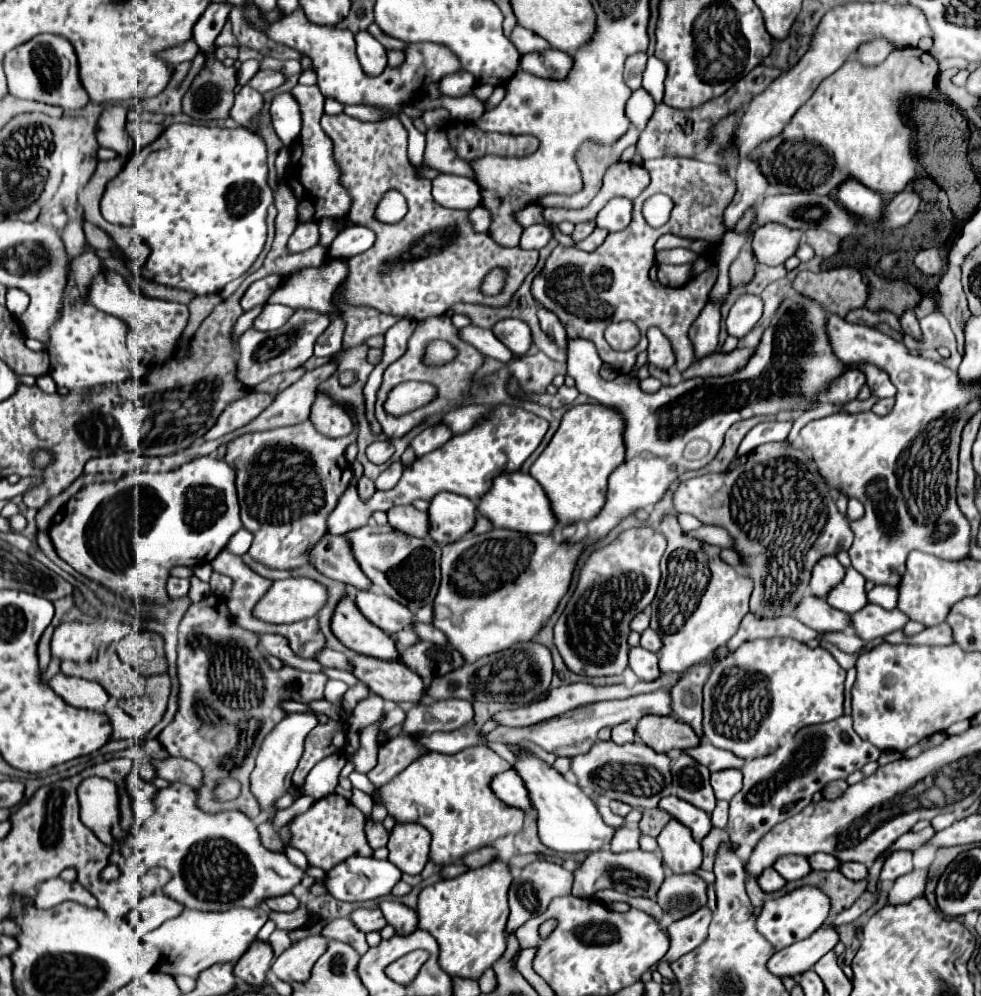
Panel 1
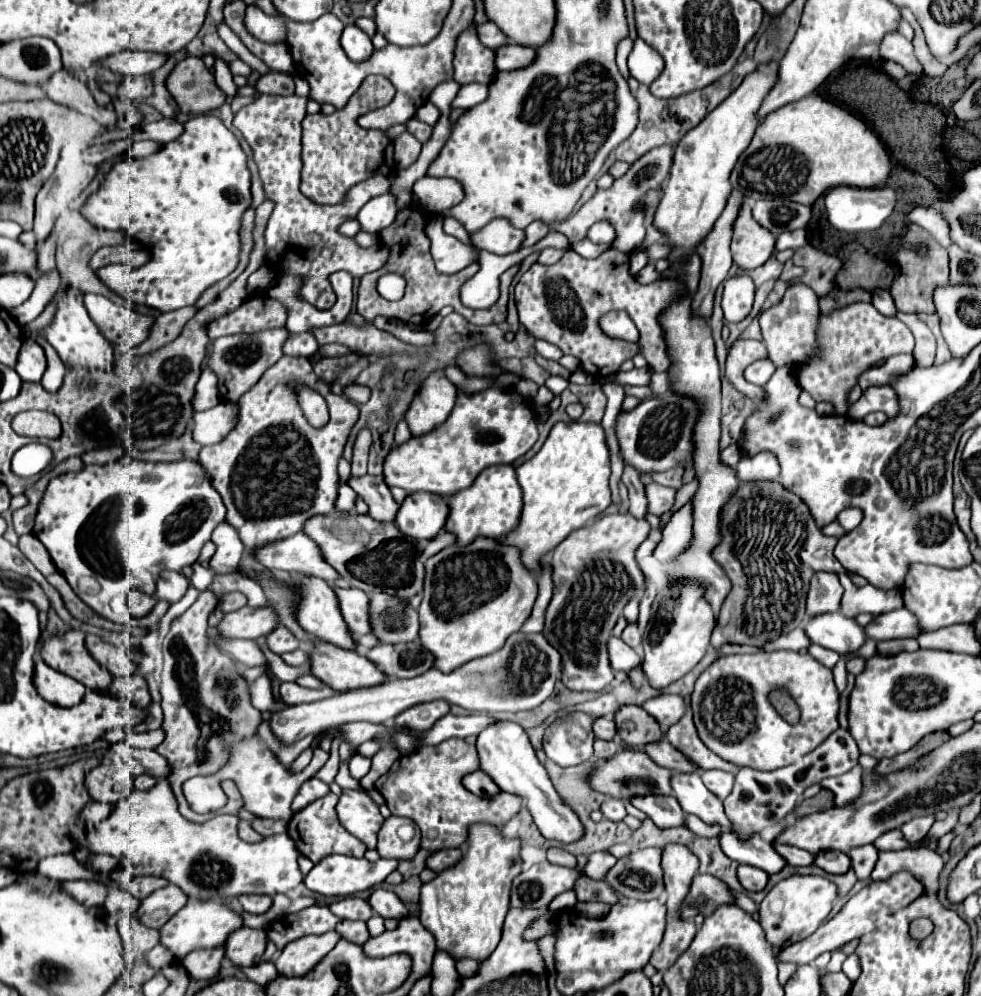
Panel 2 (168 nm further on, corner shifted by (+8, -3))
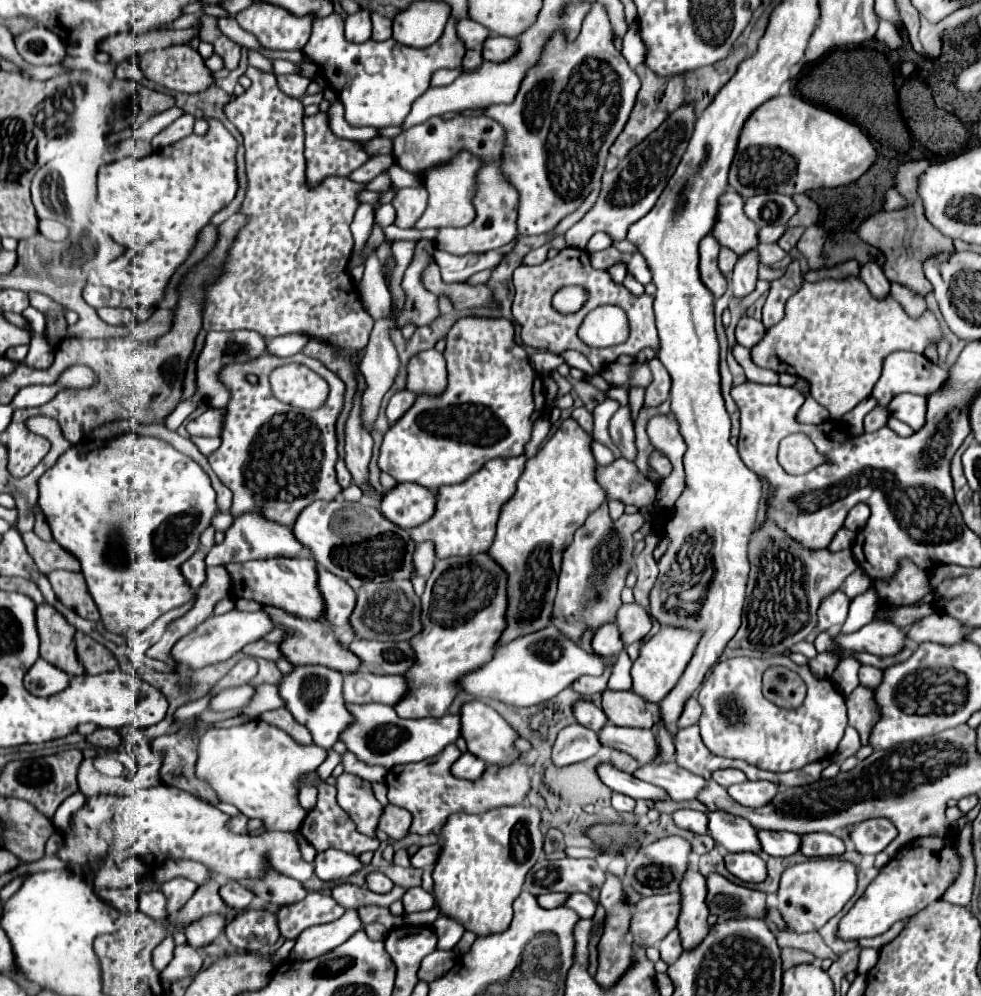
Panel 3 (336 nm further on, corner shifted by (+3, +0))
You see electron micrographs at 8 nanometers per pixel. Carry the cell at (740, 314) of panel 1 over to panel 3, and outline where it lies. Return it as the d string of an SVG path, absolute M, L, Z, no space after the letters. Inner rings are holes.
M758 251L746 253L746 257L740 257L734 273L732 273L732 289L736 299L744 299L756 289L758 281Z

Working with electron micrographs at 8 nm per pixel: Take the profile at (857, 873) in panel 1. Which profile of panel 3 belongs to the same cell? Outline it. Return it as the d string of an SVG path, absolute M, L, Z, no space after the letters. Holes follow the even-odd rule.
M814 833L802 837L800 853L806 857L840 857L844 853L844 841L838 835L830 833Z

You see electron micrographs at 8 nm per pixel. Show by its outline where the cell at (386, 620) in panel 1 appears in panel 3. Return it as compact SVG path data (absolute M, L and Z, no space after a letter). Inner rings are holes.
M318 567L318 587L322 589L322 597L326 597L326 621L350 629L350 615L356 605L356 593L352 587L322 567Z

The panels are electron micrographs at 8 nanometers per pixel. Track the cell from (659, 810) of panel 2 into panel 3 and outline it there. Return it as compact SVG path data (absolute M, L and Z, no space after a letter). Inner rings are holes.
M610 763L598 765L598 775L600 775L602 783L608 785L612 791L628 795L632 799L646 799L646 801L652 801L652 803L660 803L660 801L668 799L668 793L664 789L658 789L650 783L642 783L634 775L618 771Z

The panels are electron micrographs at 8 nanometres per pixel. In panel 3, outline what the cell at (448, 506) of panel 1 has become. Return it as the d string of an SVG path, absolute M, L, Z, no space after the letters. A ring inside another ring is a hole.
M400 483L382 499L382 515L402 529L426 523L436 511L438 495L422 485Z

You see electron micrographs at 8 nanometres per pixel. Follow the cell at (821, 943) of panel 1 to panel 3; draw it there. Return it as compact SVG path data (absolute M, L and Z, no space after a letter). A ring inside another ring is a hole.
M954 833L944 839L918 837L908 843L888 865L884 865L878 877L866 887L864 895L852 905L852 909L840 919L836 937L842 941L858 941L862 937L876 937L888 931L896 921L908 919L922 911L930 901L936 901L950 887L958 871L958 855L954 851Z

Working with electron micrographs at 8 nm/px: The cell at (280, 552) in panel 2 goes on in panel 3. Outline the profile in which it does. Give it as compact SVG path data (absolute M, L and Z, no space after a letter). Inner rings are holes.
M256 513L242 515L240 519L234 519L232 527L226 531L226 539L220 545L214 545L206 555L206 565L228 565L228 563L244 563L252 559L270 559L270 557L302 557L304 545L294 537L290 527L274 525L270 521L262 521Z

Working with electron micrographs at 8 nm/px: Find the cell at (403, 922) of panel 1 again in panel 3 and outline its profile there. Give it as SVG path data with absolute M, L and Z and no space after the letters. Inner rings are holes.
M382 873L368 875L366 883L368 883L368 889L374 891L374 893L390 893L392 887L394 887L394 883L386 875L382 875Z

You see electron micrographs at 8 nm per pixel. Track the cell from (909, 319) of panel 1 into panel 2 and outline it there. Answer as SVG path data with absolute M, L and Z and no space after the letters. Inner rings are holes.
M877 290L877 292L871 292L871 304L881 312L881 314L889 314L889 316L895 316L897 308L893 304L893 298L887 290Z

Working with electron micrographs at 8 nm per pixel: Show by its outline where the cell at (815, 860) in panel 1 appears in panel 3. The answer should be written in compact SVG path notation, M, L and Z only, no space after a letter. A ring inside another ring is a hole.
M758 831L758 839L762 841L762 851L774 857L788 857L798 853L800 837L794 833L774 833L774 831Z

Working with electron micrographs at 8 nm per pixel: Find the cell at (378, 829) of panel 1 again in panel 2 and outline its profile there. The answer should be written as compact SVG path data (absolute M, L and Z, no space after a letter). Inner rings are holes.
M343 790L337 802L339 822L357 836L367 848L375 848L377 832L381 830L383 816L379 806L371 800L365 790Z

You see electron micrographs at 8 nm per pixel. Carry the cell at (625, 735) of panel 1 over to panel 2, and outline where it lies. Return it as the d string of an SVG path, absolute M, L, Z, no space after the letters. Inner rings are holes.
M595 718L593 720L593 732L595 732L595 738L601 738L601 740L613 740L613 736L617 734L615 730L615 722L611 718Z

